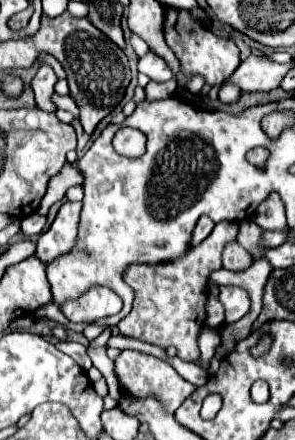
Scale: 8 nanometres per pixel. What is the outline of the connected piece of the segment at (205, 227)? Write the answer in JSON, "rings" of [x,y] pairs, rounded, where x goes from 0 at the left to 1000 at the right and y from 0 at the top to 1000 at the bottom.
{"rings":[[[685,491],[678,500],[671,500],[658,525],[651,530],[647,559],[664,559],[719,527],[719,518],[725,518],[725,505],[705,495],[705,491]]]}

